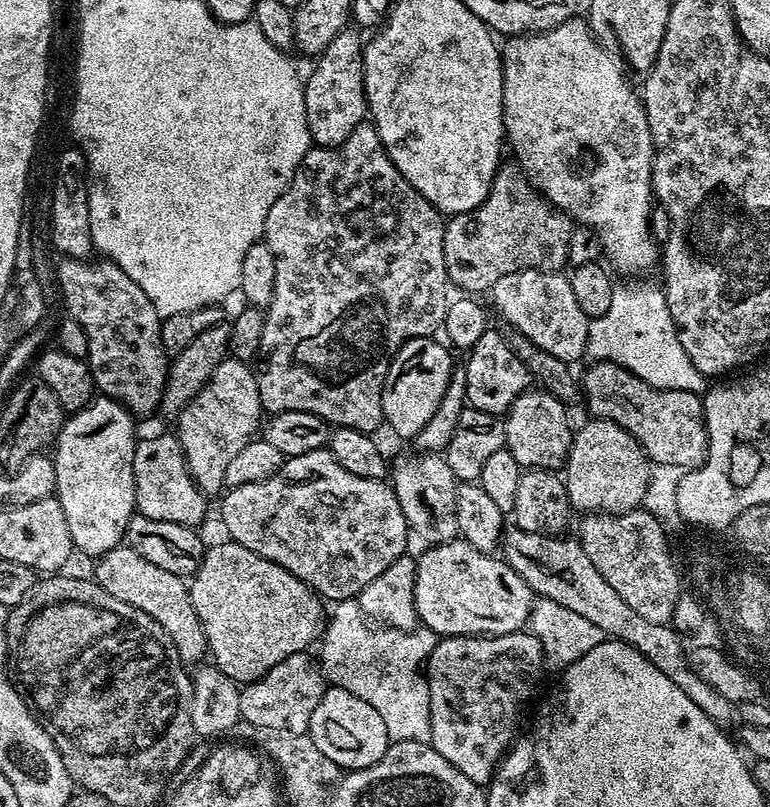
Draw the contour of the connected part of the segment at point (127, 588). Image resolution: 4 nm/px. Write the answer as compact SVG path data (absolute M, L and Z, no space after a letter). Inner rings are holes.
M127 546L110 550L99 557L95 564L96 584L102 586L106 594L118 598L118 602L126 602L142 610L142 614L150 614L150 618L154 618L154 622L158 622L158 626L162 626L162 630L170 634L170 642L174 642L181 664L196 666L203 661L200 659L208 652L208 639L202 622L198 622L198 614L194 614L194 606L188 593L189 585L185 577L170 574L170 570L162 570L154 566L154 562L146 562L142 554Z

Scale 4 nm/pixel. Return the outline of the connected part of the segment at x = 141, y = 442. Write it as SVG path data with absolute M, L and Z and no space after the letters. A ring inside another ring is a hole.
M172 434L137 439L134 450L134 490L136 512L162 522L200 526L209 504L204 493L192 481L180 441Z

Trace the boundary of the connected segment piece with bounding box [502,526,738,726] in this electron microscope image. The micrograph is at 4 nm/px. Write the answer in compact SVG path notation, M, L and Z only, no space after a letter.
M512 526L502 537L502 559L523 578L526 586L530 586L530 590L539 599L558 602L558 606L566 606L566 610L574 610L574 614L582 614L582 618L594 622L594 626L598 626L598 630L602 630L605 637L621 640L631 648L638 649L655 668L662 670L662 674L666 674L666 678L670 678L670 682L674 682L674 686L682 690L682 694L686 694L686 698L690 698L690 702L694 702L694 706L698 706L698 710L702 710L702 714L706 714L706 718L721 726L727 725L728 720L735 721L738 716L738 706L730 702L730 698L722 698L718 690L702 682L702 678L690 663L689 649L684 649L684 644L680 641L683 640L681 633L677 632L671 623L646 622L646 618L641 618L635 610L626 606L626 602L622 602L620 595L610 587L610 582L606 582L606 578L602 578L602 574L594 570L594 562L586 558L586 550L582 550L579 539L568 539L559 536L539 536Z

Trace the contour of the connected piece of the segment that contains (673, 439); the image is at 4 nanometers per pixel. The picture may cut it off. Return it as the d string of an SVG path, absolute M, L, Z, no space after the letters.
M596 362L591 365L593 367L585 376L582 376L582 391L586 401L586 407L593 417L601 420L609 420L618 426L622 426L622 430L629 432L636 441L642 446L642 450L652 461L653 465L660 466L660 464L669 464L672 468L680 468L679 470L691 470L700 468L704 465L704 459L708 457L708 427L704 425L704 401L697 394L687 392L680 389L660 389L653 385L648 385L640 377L636 377L630 370L624 368L622 365L612 364L609 362Z

